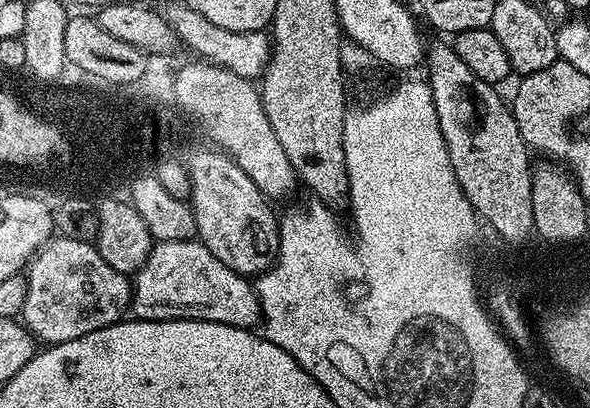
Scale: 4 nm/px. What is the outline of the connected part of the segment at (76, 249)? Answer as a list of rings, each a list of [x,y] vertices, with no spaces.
[[[53,236],[28,262],[27,273],[24,306],[19,316],[24,328],[45,346],[66,343],[90,335],[90,331],[110,327],[129,312],[132,281],[125,274],[114,271],[93,242]]]

